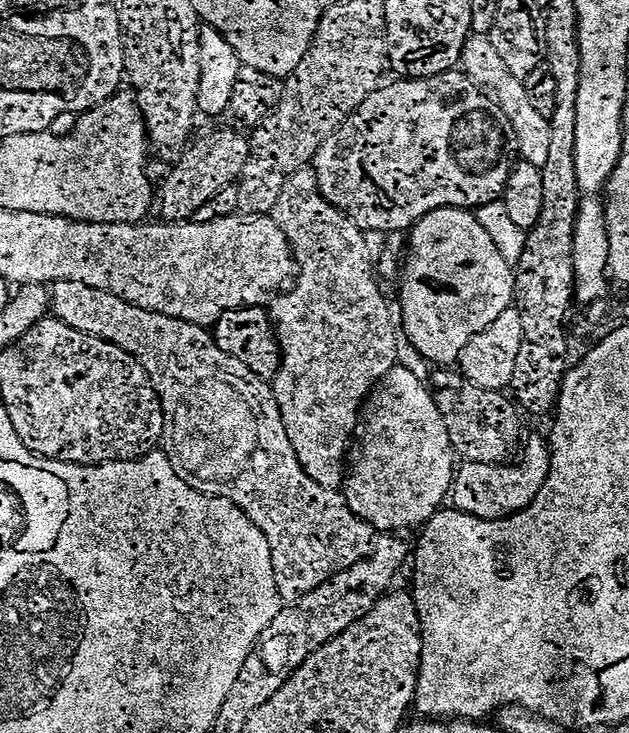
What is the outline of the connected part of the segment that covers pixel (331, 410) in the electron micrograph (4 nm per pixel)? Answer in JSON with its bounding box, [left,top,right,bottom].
[270,175,397,490]

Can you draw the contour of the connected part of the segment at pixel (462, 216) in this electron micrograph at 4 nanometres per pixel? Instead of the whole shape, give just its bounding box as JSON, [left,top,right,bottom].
[399,208,514,365]

